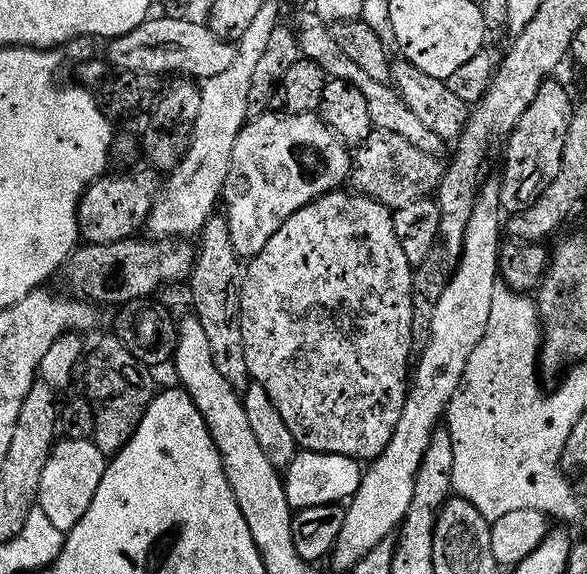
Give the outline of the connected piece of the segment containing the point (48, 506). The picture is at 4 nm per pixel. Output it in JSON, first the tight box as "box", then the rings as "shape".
{"box":[38,440,109,530],"shape":[[[92,440],[61,441],[48,455],[48,463],[42,472],[38,509],[46,512],[46,516],[59,530],[73,530],[78,520],[90,512],[90,504],[94,504],[94,496],[98,496],[98,484],[102,484],[102,476],[108,471],[108,464],[109,459]]]}

